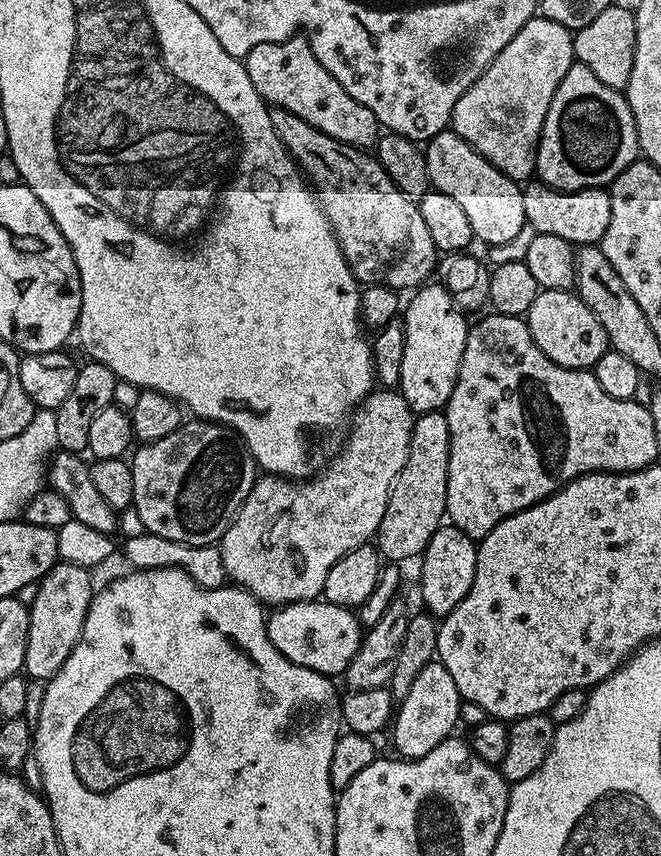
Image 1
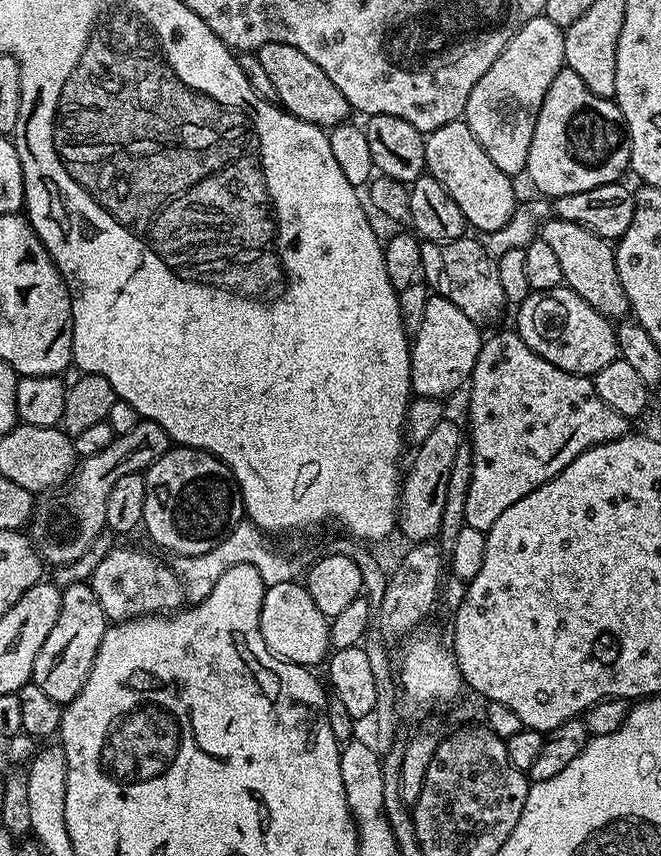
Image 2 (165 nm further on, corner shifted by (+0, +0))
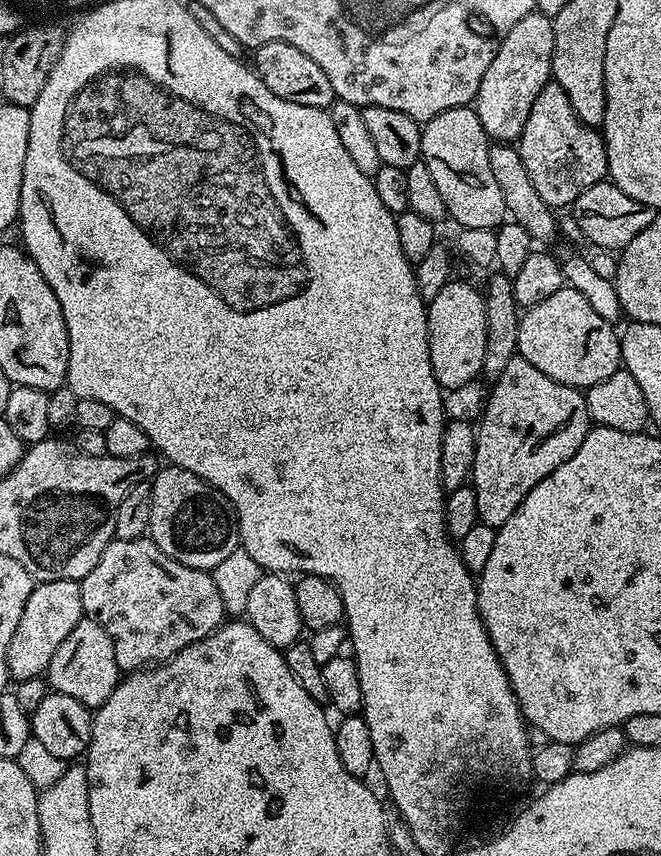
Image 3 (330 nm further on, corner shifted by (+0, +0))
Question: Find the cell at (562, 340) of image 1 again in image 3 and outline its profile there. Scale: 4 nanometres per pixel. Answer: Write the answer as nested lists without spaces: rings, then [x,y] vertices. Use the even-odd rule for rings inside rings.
[[[565,286],[550,294],[546,302],[538,302],[538,306],[521,315],[516,350],[530,366],[538,366],[538,370],[554,378],[554,382],[586,390],[622,367],[620,336],[616,330],[595,312],[594,306],[590,306],[578,290]]]

